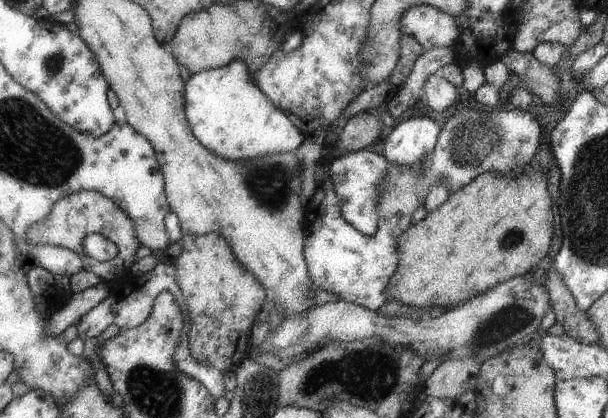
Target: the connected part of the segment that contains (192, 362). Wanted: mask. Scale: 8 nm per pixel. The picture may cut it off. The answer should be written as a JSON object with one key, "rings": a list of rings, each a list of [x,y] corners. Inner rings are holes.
{"rings":[[[186,339],[178,343],[177,350],[174,351],[174,363],[177,364],[179,371],[199,380],[199,383],[202,383],[211,395],[216,398],[224,395],[223,372],[212,368],[208,363],[195,359],[191,355]]]}

